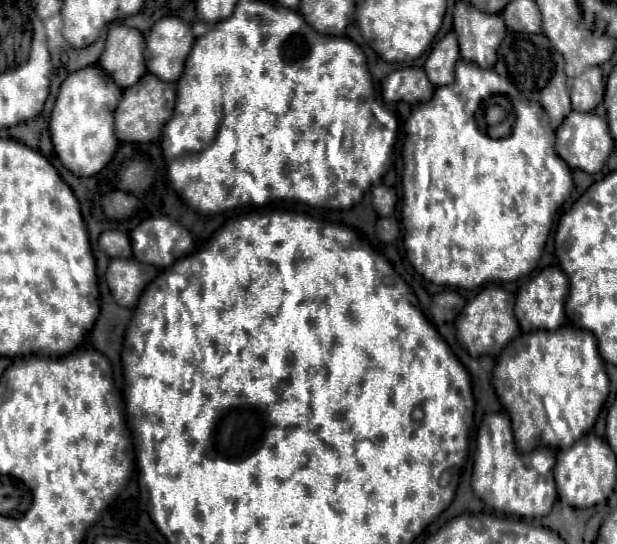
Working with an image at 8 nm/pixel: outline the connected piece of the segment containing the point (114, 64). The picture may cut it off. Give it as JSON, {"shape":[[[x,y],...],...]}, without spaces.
{"shape":[[[114,24],[108,30],[106,48],[100,56],[100,68],[106,70],[120,88],[130,88],[146,72],[144,36],[136,28]]]}

